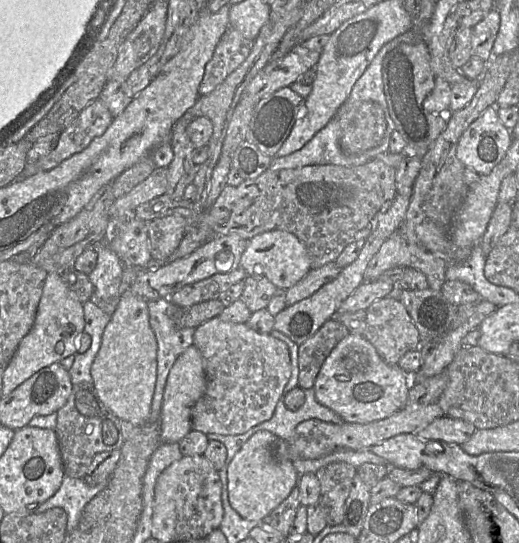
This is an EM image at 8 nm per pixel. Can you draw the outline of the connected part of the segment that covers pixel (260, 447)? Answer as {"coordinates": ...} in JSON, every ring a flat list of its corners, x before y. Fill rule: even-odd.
{"coordinates":[[267,430,253,434,235,454,227,470,228,497,231,507,245,520,262,522,282,501,284,501,298,483,298,474,289,459,280,459,276,454,279,439]]}

